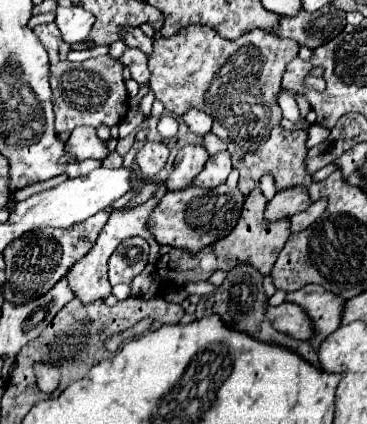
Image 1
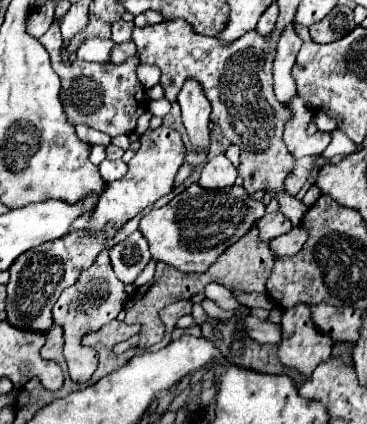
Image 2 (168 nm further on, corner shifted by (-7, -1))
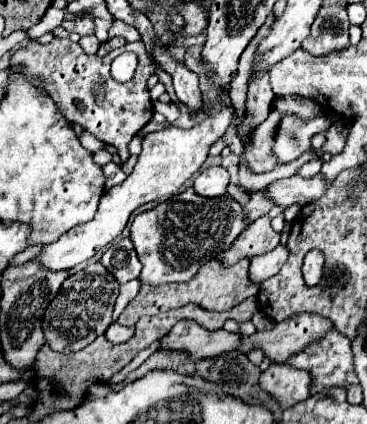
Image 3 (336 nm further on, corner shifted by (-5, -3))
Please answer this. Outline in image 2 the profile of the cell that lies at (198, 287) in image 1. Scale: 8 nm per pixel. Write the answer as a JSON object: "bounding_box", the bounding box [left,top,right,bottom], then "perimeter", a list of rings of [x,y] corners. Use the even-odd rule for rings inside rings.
{"bounding_box":[206,285,243,311],"perimeter":[[[208,285],[206,297],[212,299],[218,307],[228,309],[228,311],[236,311],[236,309],[243,308],[243,306],[236,301],[236,297],[234,297],[232,293],[228,293],[228,289],[224,289],[222,285]]]}

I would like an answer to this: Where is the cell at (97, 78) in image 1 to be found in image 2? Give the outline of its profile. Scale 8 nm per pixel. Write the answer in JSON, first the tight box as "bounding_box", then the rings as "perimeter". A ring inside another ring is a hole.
{"bounding_box":[38,21,148,137],"perimeter":[[[56,21],[50,25],[50,29],[38,41],[46,47],[52,67],[62,81],[60,101],[62,101],[68,121],[72,125],[86,123],[102,133],[108,133],[110,137],[134,133],[140,115],[144,113],[144,109],[148,111],[148,99],[144,95],[144,87],[136,77],[136,67],[140,63],[138,53],[124,63],[114,63],[110,59],[103,63],[74,60],[66,66],[60,57],[62,33],[60,33],[60,27],[56,25]]]}

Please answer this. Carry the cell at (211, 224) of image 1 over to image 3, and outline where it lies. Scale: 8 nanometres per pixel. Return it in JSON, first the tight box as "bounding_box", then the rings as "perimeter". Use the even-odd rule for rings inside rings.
{"bounding_box":[130,189,248,285],"perimeter":[[[186,189],[170,201],[136,215],[130,227],[130,239],[144,265],[140,281],[148,285],[190,281],[202,263],[210,261],[222,251],[228,251],[246,225],[248,223],[242,215],[242,205],[230,195],[208,199],[200,197],[194,189]]]}

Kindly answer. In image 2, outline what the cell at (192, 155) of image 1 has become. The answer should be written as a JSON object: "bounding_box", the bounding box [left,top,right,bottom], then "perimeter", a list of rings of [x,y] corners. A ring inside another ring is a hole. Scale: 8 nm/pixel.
{"bounding_box":[178,79,210,149],"perimeter":[[[188,79],[178,93],[178,103],[182,107],[182,123],[190,135],[194,147],[202,149],[210,145],[210,101],[204,95],[202,85],[196,79]]]}

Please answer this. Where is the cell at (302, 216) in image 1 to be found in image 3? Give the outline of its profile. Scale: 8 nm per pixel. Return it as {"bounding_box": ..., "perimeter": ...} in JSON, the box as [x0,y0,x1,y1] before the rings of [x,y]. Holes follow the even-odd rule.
{"bounding_box":[250,245,290,283],"perimeter":[[[278,245],[274,251],[270,251],[266,255],[254,257],[252,259],[252,265],[250,265],[252,281],[262,283],[264,279],[276,275],[280,271],[280,267],[286,263],[288,257],[290,257],[290,249],[286,245]]]}

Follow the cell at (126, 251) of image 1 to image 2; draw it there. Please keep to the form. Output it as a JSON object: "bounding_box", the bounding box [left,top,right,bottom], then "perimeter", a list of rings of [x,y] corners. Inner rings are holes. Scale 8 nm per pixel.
{"bounding_box":[110,231,150,283],"perimeter":[[[134,231],[128,239],[110,247],[110,261],[116,277],[122,283],[134,283],[134,279],[142,273],[142,269],[150,261],[148,243],[140,231]]]}

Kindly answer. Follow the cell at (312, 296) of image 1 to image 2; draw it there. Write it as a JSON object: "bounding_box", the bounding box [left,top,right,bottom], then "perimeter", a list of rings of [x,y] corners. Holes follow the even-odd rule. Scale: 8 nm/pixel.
{"bounding_box":[276,305,332,375],"perimeter":[[[308,305],[284,311],[282,341],[278,343],[276,353],[284,367],[296,369],[302,375],[310,375],[320,363],[330,359],[330,353],[332,341],[320,331],[314,331]]]}

